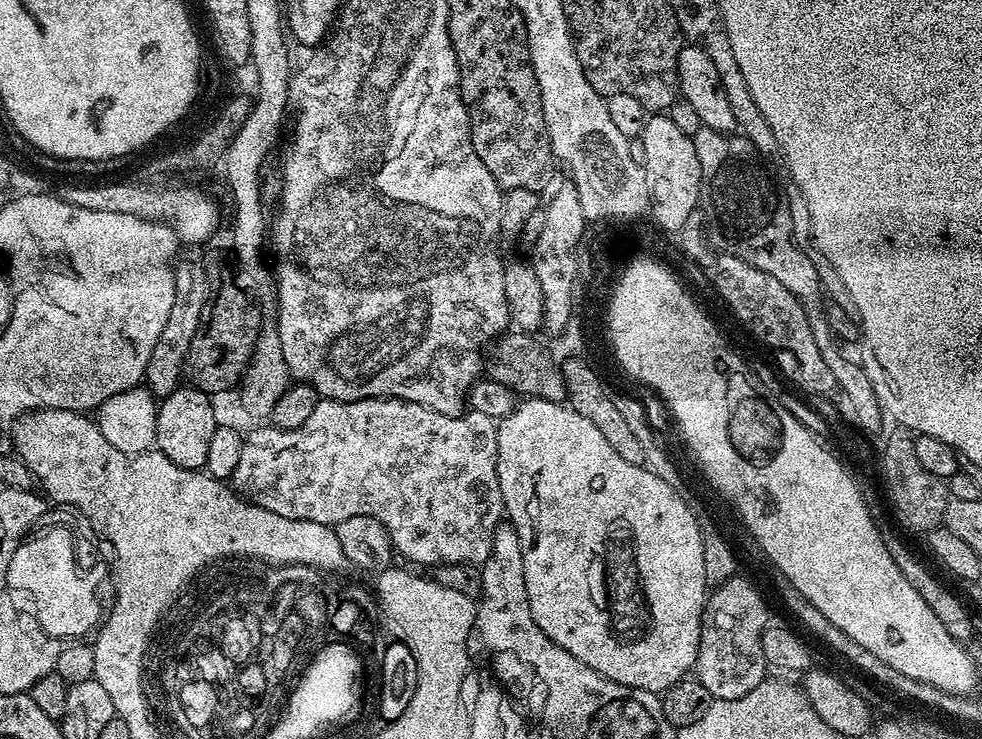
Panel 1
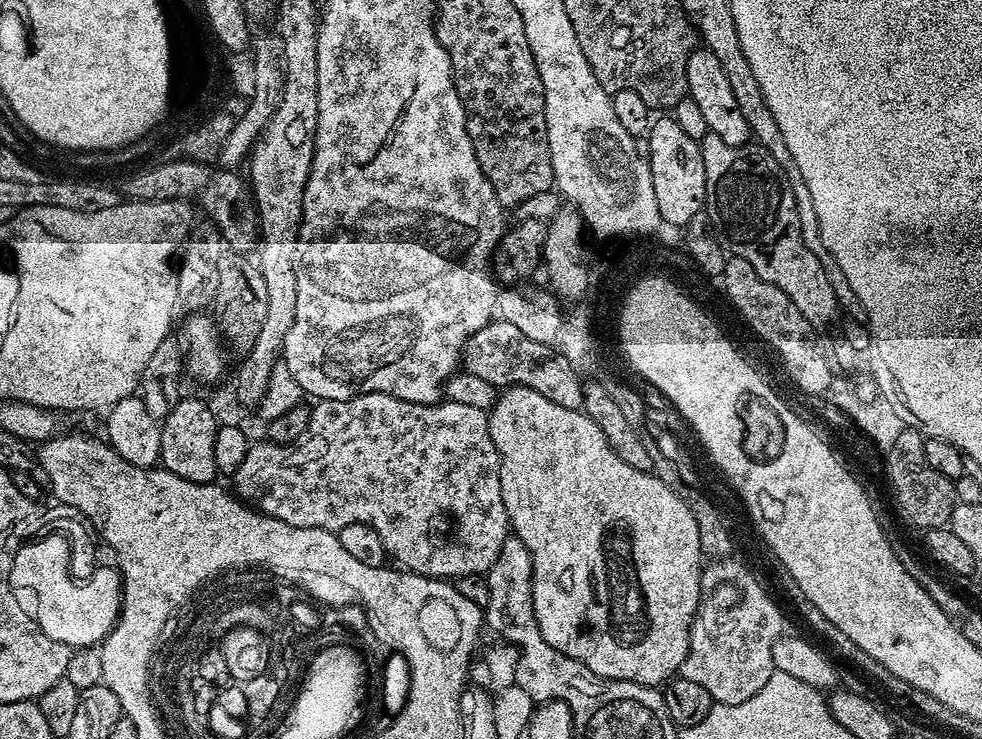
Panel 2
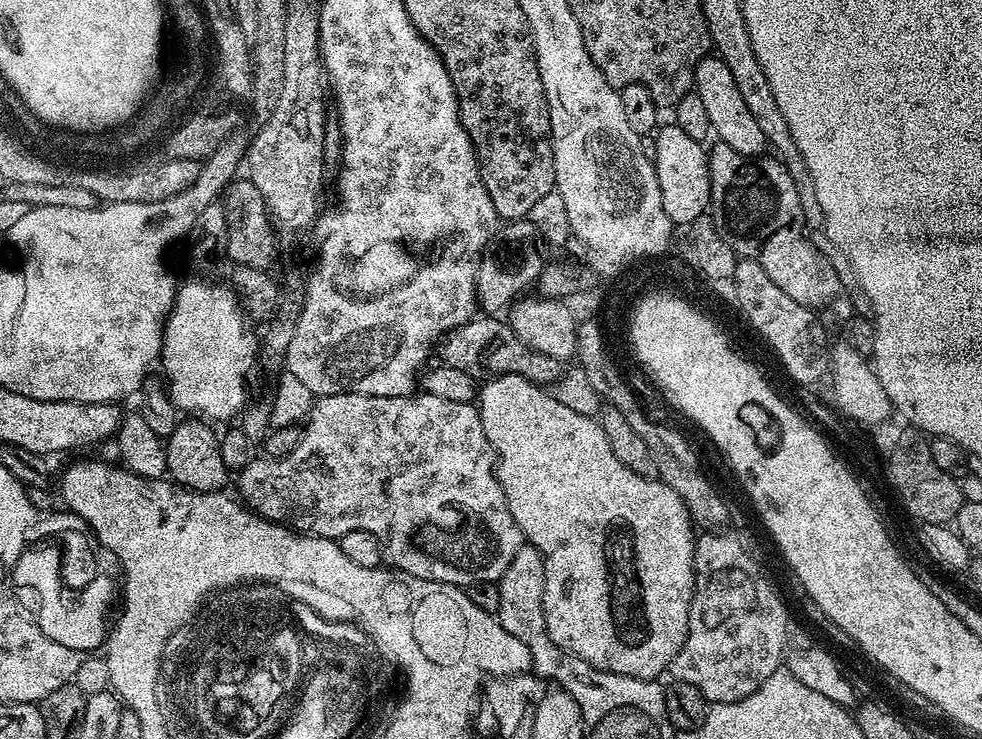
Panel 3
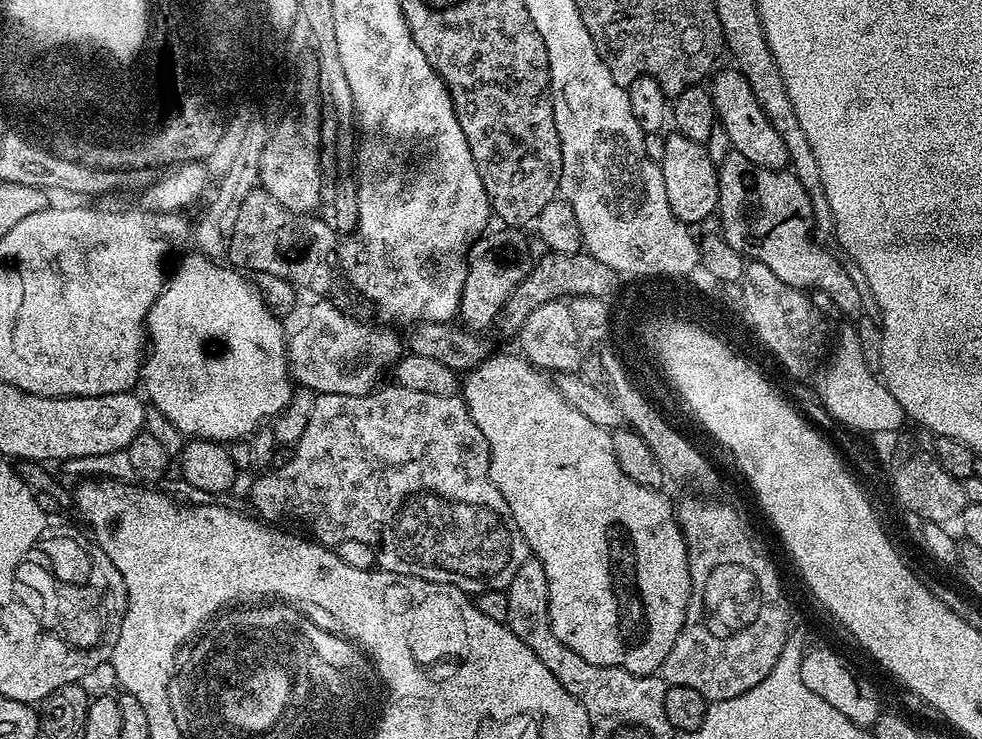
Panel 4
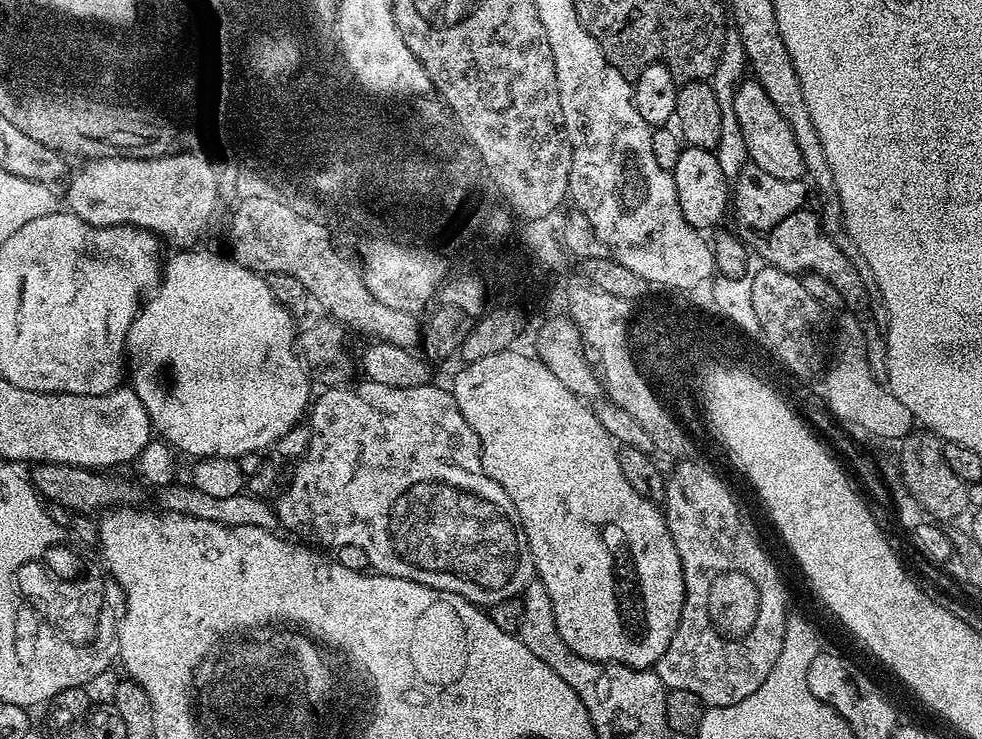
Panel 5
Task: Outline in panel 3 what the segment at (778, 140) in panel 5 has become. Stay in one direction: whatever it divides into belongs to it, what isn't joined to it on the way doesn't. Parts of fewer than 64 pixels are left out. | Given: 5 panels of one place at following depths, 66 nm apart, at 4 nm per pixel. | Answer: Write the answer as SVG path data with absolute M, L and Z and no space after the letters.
M709 54L698 62L694 74L694 90L698 98L702 98L710 117L712 132L719 143L730 146L730 150L738 150L738 154L747 156L760 156L768 148L766 134L762 134L754 114L750 114L749 108L746 107L742 93L738 90L738 82L734 82L734 74L730 74L730 66L726 66L726 62L719 56Z

